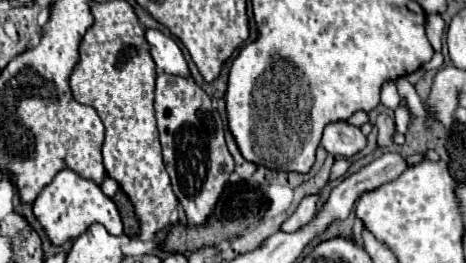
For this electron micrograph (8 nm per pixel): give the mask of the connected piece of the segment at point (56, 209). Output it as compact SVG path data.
M62 169L56 173L56 177L36 197L32 211L38 223L42 225L46 237L50 239L50 243L56 247L64 245L68 237L80 236L92 223L102 223L110 235L124 233L120 213L112 203L112 199L106 197L94 181L82 179L72 169Z

